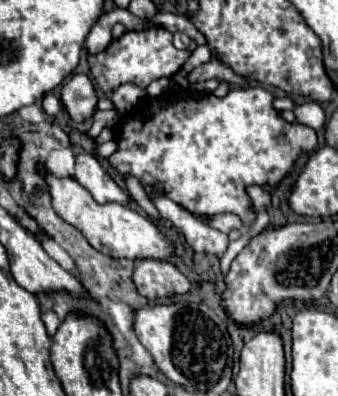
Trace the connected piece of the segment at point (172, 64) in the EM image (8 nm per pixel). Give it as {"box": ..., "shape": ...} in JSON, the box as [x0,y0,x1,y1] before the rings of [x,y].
{"box":[89,26,189,92],"shape":[[[153,26],[145,30],[129,30],[121,38],[113,40],[103,52],[89,54],[89,72],[93,82],[103,90],[111,92],[121,84],[135,84],[147,88],[153,80],[161,76],[173,76],[189,58],[187,50],[177,50],[171,42],[171,32],[163,26]]]}

